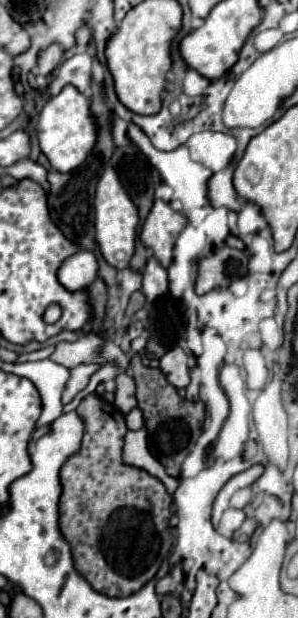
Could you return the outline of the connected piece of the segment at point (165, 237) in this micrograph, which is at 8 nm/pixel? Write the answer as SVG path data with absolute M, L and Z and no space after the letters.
M155 199L153 209L141 229L141 243L155 253L163 267L167 267L173 259L173 243L177 235L185 229L185 225L187 219L181 213L173 211L169 203Z

